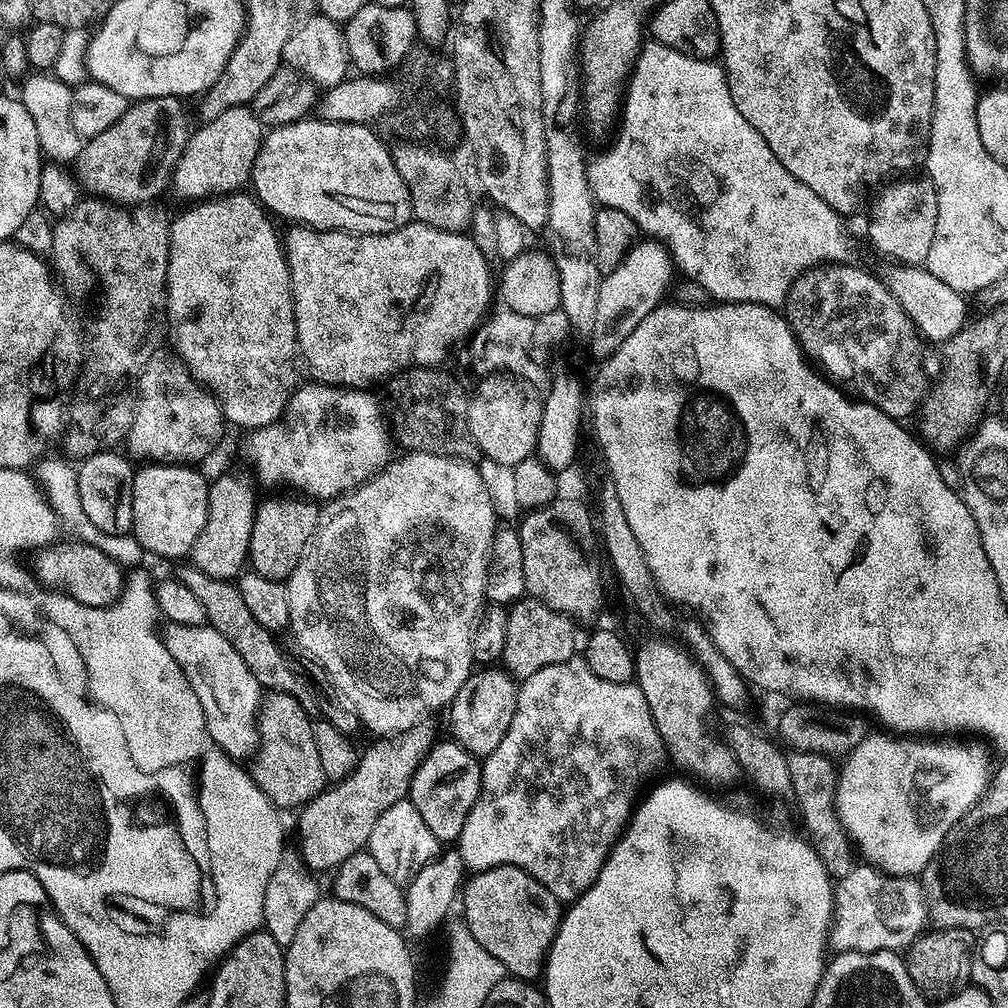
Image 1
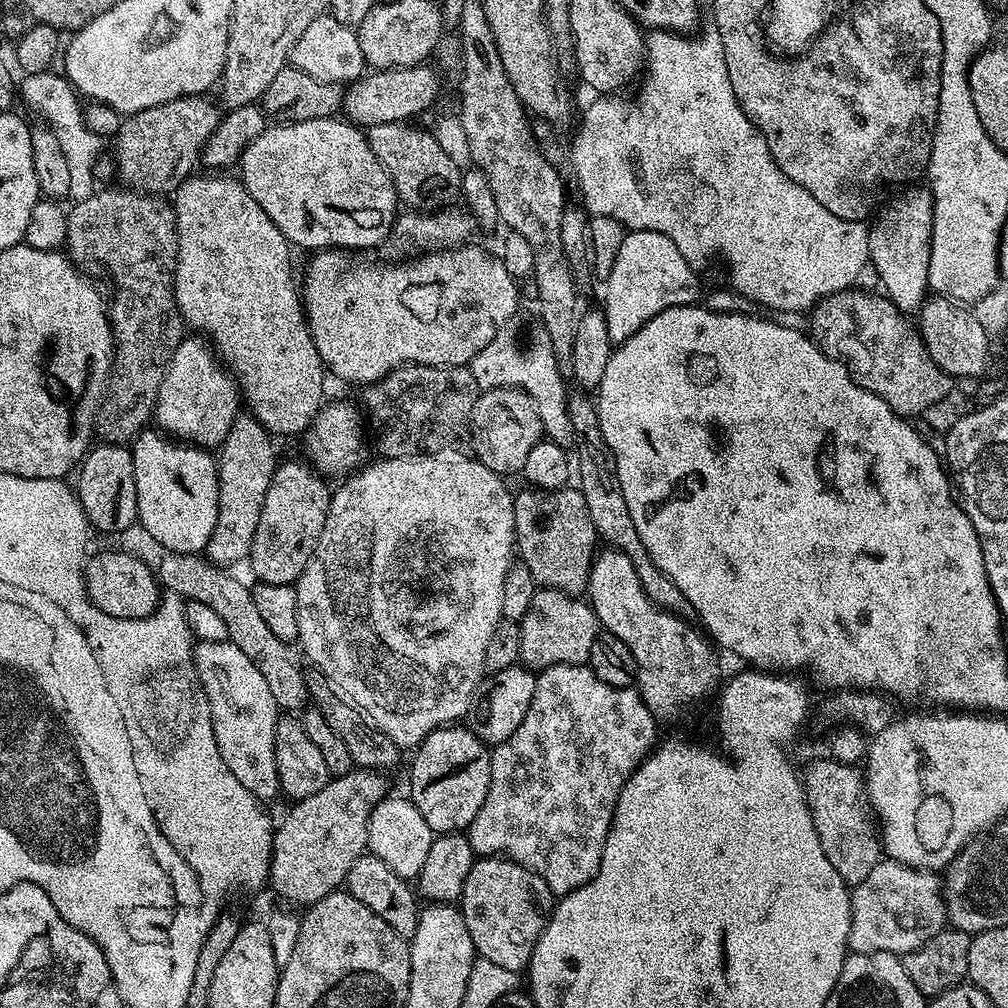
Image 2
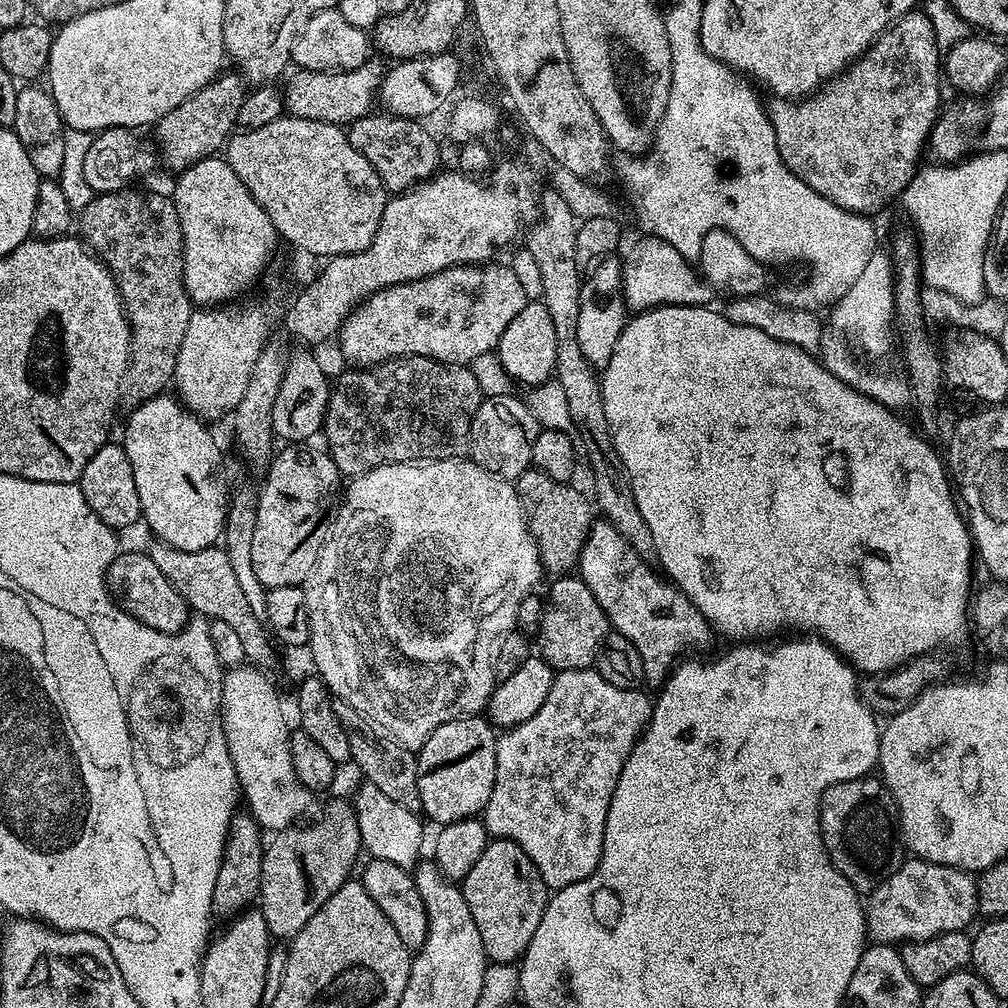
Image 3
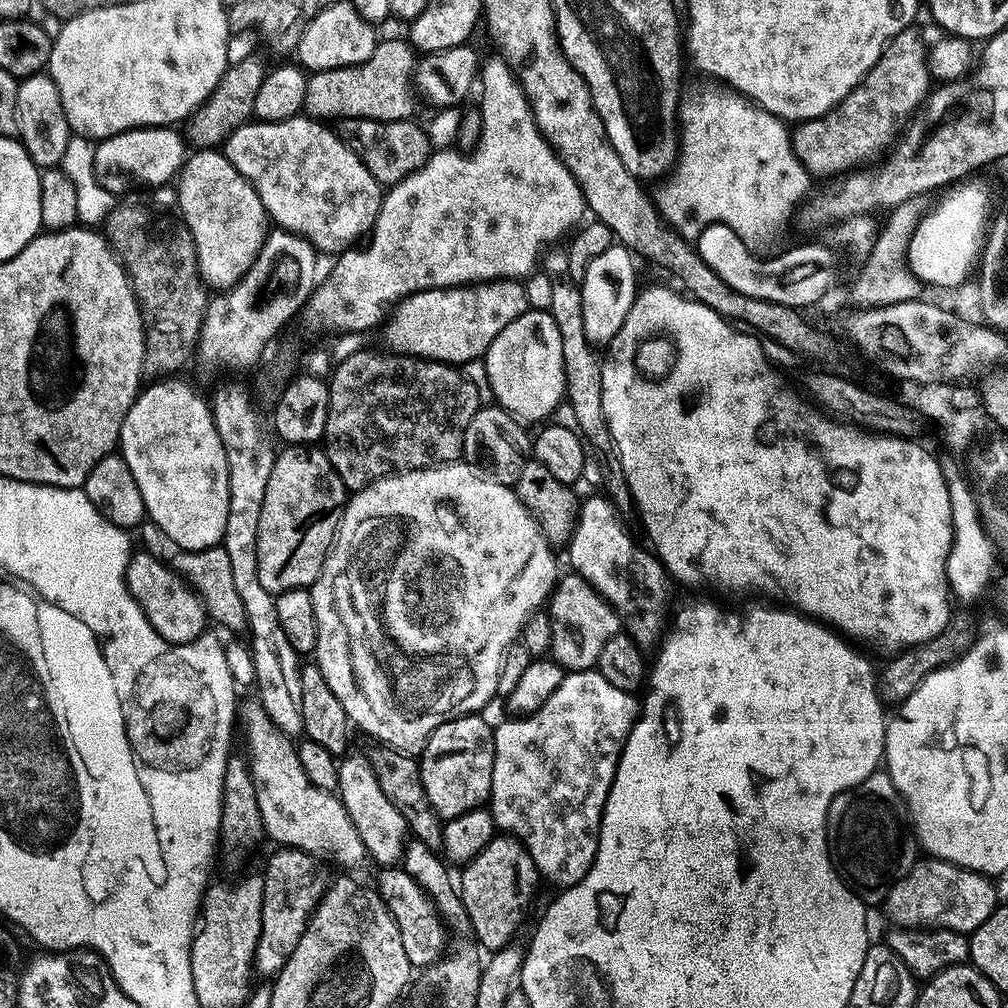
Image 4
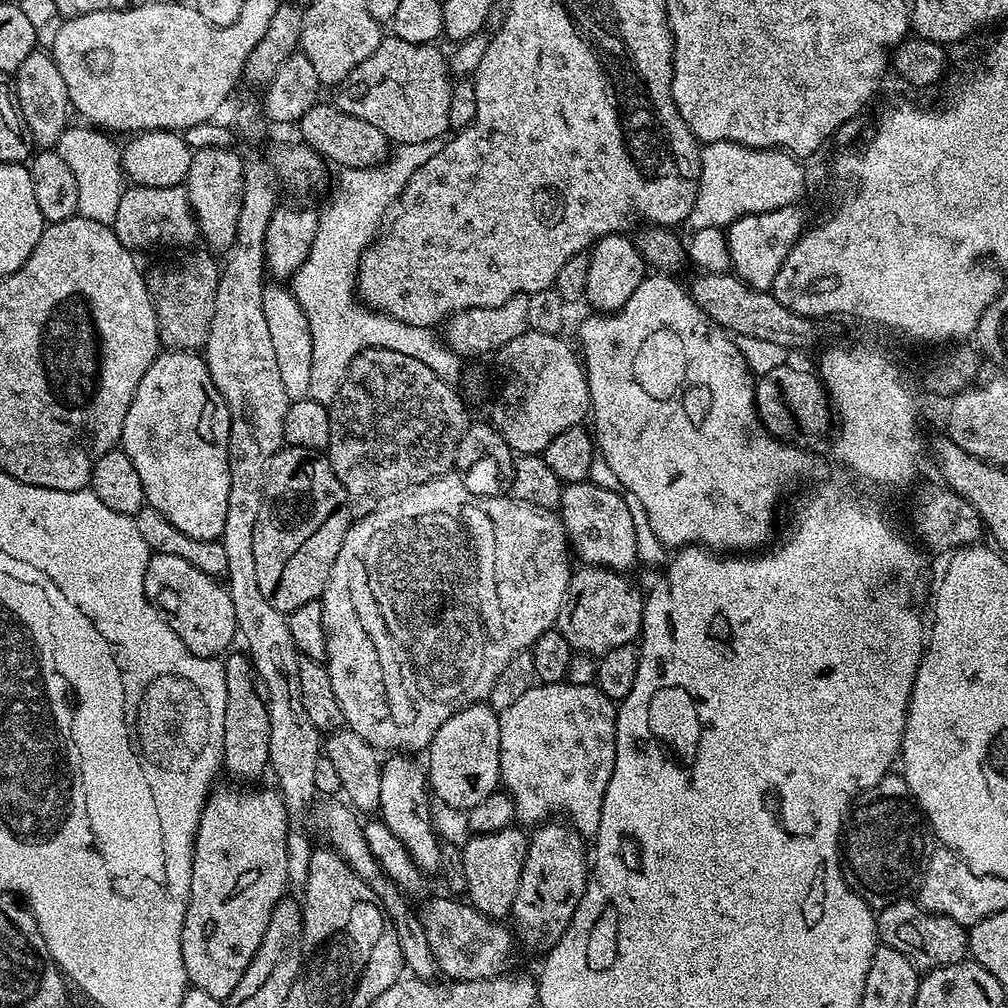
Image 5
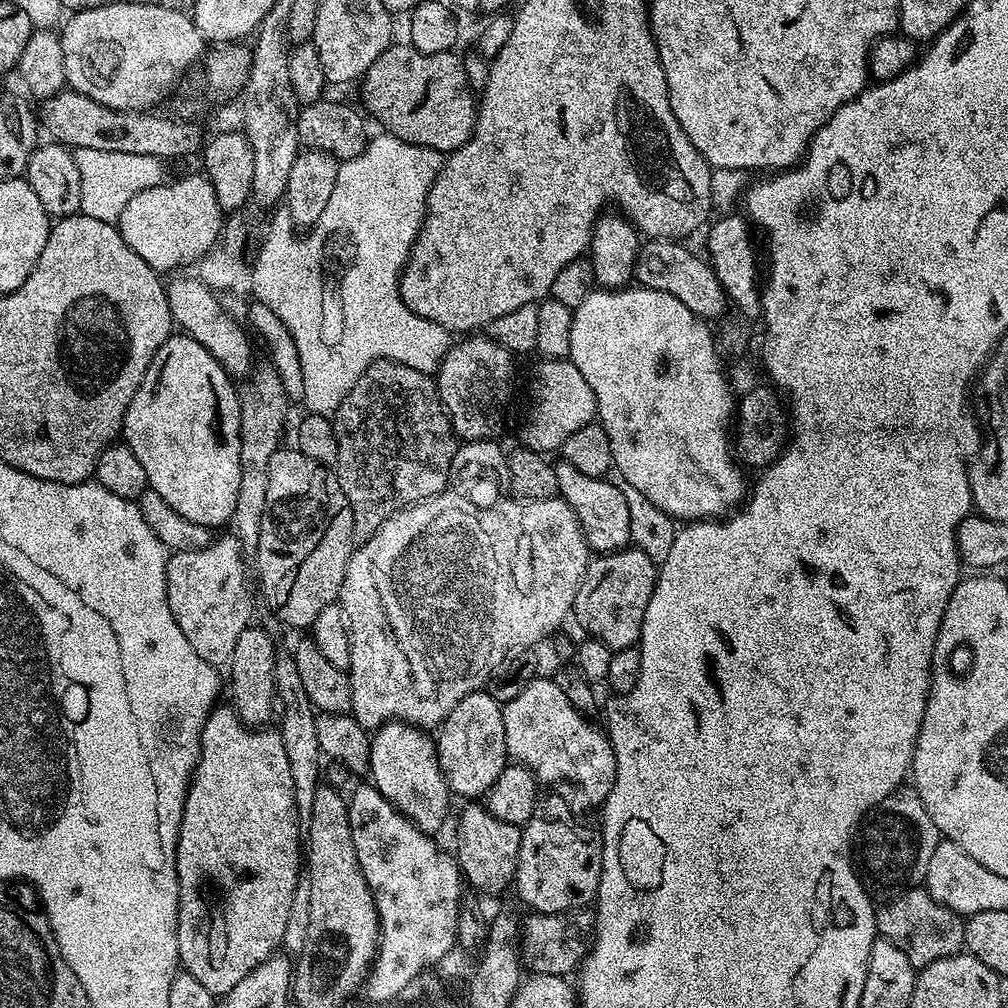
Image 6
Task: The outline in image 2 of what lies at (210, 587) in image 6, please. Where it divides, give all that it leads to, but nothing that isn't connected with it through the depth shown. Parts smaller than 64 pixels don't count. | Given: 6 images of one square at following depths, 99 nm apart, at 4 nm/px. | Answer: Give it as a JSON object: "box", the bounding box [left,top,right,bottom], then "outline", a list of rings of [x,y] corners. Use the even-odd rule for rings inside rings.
{"box":[83,550,162,620],"outline":[[[119,550],[100,552],[95,556],[96,553],[85,563],[83,570],[84,589],[95,608],[102,610],[102,614],[123,620],[146,618],[156,611],[156,606],[162,599],[162,588],[155,571],[149,569],[145,562]]]}

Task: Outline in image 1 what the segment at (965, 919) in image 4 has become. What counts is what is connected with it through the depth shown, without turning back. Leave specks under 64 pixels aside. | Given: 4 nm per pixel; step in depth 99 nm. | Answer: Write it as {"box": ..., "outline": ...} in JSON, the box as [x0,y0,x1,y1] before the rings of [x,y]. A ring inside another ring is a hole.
{"box":[830,862,928,952],"outline":[[[867,862],[857,863],[850,874],[839,877],[834,884],[830,944],[842,952],[890,952],[907,949],[908,945],[925,931],[928,919],[928,902],[919,879],[911,876],[889,876]]]}

